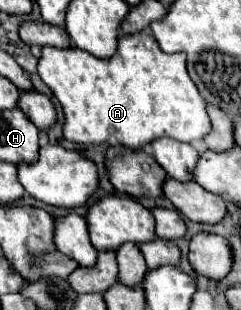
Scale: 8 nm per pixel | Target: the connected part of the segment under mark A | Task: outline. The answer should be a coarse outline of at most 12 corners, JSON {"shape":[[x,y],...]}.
{"shape":[[149,28],[97,60],[41,48],[75,144],[199,142],[185,54]]}

